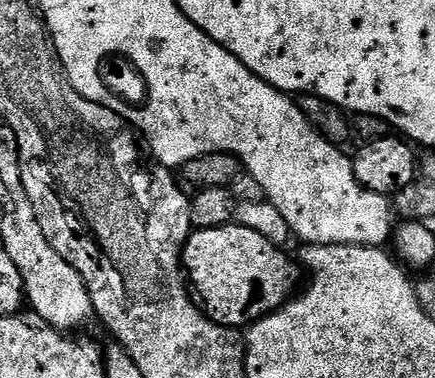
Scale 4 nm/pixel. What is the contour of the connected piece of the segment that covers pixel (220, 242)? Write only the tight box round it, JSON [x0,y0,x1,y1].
[183,223,298,327]

